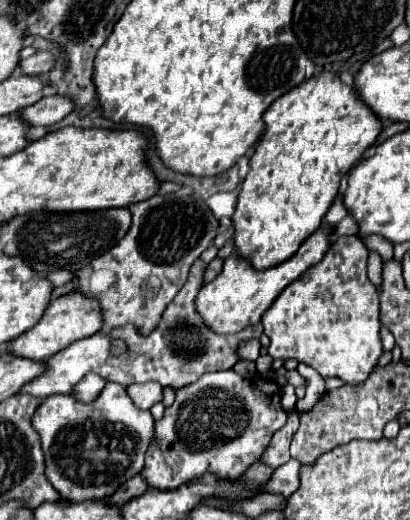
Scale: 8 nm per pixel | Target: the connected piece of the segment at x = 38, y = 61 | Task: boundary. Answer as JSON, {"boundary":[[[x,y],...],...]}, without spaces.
{"boundary":[[[39,51],[19,63],[21,73],[25,75],[41,75],[45,77],[55,67],[55,57],[49,51]]]}

